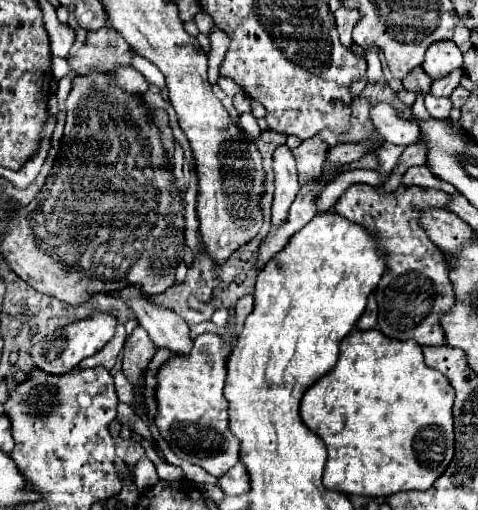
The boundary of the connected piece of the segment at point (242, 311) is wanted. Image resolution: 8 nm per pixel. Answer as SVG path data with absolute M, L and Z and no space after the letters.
M244 296L238 304L236 304L236 324L242 328L246 316L252 312L254 308L254 296Z

